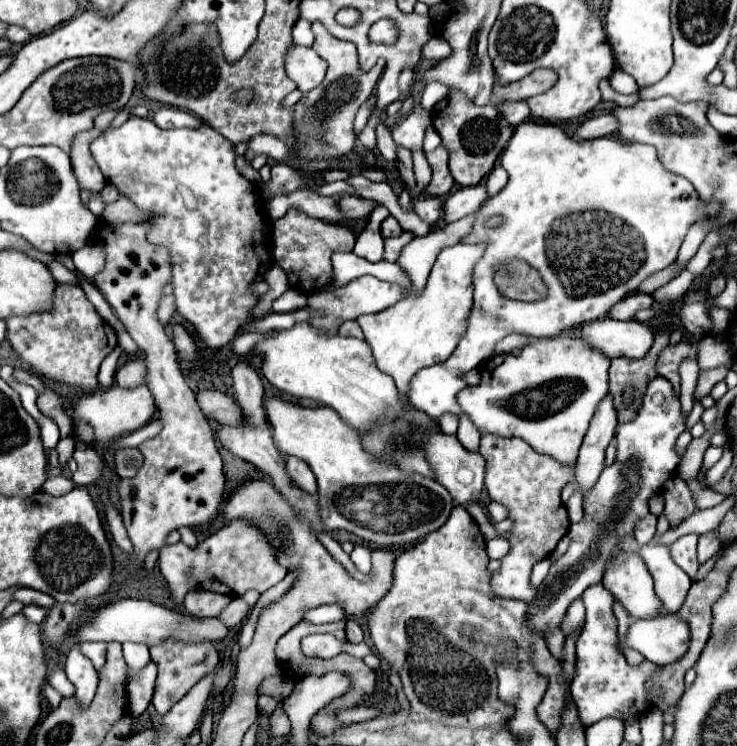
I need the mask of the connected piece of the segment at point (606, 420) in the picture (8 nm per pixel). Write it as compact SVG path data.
M607 394L591 420L591 426L585 434L585 440L579 450L579 460L577 460L577 472L575 480L581 484L583 492L595 486L601 470L603 470L603 460L605 460L605 448L615 436L617 428L617 410L613 404L613 396Z

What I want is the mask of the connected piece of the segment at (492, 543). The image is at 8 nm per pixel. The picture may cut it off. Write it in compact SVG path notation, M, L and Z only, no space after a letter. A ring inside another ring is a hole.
M493 538L487 542L487 556L501 560L509 552L509 542L505 538Z

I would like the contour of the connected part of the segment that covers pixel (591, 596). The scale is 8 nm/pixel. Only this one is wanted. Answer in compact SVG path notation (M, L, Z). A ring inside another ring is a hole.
M591 586L583 594L583 604L587 608L585 628L577 640L577 674L571 682L571 694L577 702L581 720L585 726L591 726L603 718L619 718L627 720L633 714L645 714L647 708L651 710L647 680L655 664L643 662L639 666L627 664L623 654L617 654L617 618L613 614L613 594L599 586Z

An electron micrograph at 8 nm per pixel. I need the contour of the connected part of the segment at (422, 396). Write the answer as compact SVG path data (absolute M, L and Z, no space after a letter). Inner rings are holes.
M523 122L523 124L519 124L519 126L515 128L515 134L511 136L507 148L503 150L499 162L501 162L501 166L509 172L509 182L507 182L505 190L501 190L501 194L497 194L497 198L489 200L489 202L481 208L481 212L479 212L479 216L477 216L477 222L475 222L471 234L461 240L461 242L487 242L485 256L483 256L481 262L477 262L477 266L475 266L475 278L473 278L475 296L473 296L473 308L471 308L469 318L467 318L467 330L465 330L465 334L463 334L463 340L459 340L455 352L453 352L445 362L441 362L441 364L437 364L437 366L421 368L421 370L411 378L411 382L409 382L409 394L407 394L407 396L409 396L409 402L411 402L413 406L417 406L419 410L423 410L425 414L429 414L431 418L439 418L439 416L445 414L445 412L457 414L457 416L459 416L457 436L459 436L461 444L463 444L465 448L469 448L469 450L479 450L479 438L481 438L481 434L477 434L477 428L473 426L473 422L469 422L469 418L465 418L465 414L461 414L461 408L457 406L457 392L467 386L467 384L461 380L461 374L463 374L463 372L469 372L469 370L477 368L483 360L491 358L491 356L493 356L493 350L495 350L495 344L497 344L499 340L503 340L505 336L509 336L509 334L527 334L527 336L537 336L537 338L551 338L551 336L557 336L557 334L561 334L561 332L565 332L565 330L579 328L583 322L593 322L593 320L603 320L603 318L607 318L607 316L609 316L609 310L613 308L613 304L617 304L619 300L623 300L623 296L635 292L635 288L637 288L647 276L651 276L653 272L659 272L659 270L663 270L663 268L667 268L669 264L675 262L677 252L679 252L679 248L681 248L681 244L683 244L683 240L685 240L685 236L687 236L687 230L689 230L695 222L699 222L699 220L713 220L713 218L717 218L717 216L721 214L721 204L719 204L719 202L709 202L709 204L701 202L701 198L699 198L697 190L693 188L693 184L691 184L689 180L685 180L683 176L677 176L677 174L673 174L673 172L667 172L667 170L663 168L663 164L659 162L657 152L653 150L653 146L647 146L647 144L629 144L629 142L621 142L621 140L607 138L607 136L605 136L605 138L595 138L593 142L573 142L559 126L553 126L553 124L537 124L537 122ZM489 216L501 216L501 218L503 218L503 224L501 224L499 228L485 228L483 222L485 222ZM511 260L523 260L523 262L527 262L529 266L533 266L533 268L541 274L541 278L543 278L543 282L545 282L545 286L547 286L547 290L549 290L543 300L535 300L535 302L511 300L511 298L503 296L503 294L497 290L497 286L493 284L493 274L495 274L497 266L507 264L507 262L511 262Z

